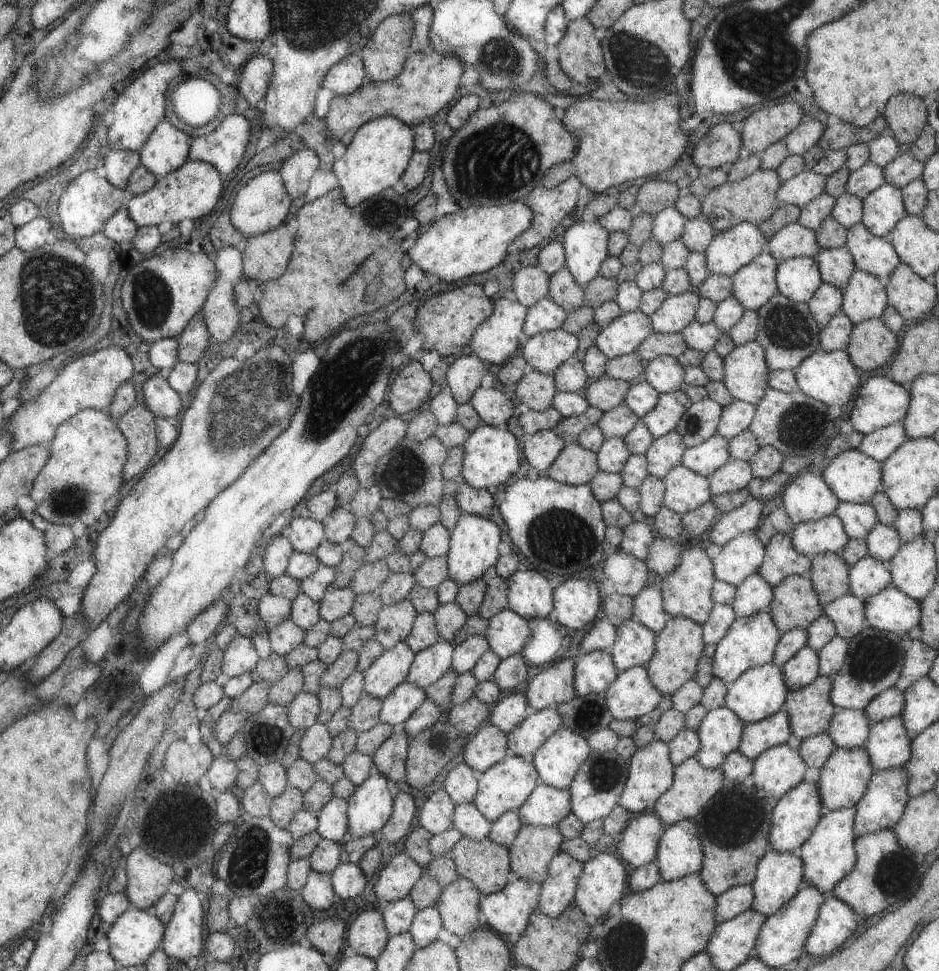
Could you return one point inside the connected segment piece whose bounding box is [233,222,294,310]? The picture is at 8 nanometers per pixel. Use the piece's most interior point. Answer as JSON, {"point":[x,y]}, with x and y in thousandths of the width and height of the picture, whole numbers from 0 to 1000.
{"point":[281,266]}

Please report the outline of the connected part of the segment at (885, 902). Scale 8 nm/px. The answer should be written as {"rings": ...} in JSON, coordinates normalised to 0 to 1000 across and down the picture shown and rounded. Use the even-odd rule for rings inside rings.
{"rings":[[[940,854],[917,859],[911,862],[908,875],[911,892],[904,900],[887,911],[883,922],[902,931],[916,945],[940,939],[949,931],[966,927],[977,917],[979,904],[983,902],[983,882],[981,878],[974,880],[968,877],[966,873],[960,873],[953,865],[951,855]]]}

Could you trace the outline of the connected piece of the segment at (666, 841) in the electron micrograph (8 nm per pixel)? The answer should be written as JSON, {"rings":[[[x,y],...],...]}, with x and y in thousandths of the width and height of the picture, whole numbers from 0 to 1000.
{"rings":[[[727,843],[707,854],[695,886],[704,907],[715,907],[741,899],[749,888],[747,867],[736,843]]]}

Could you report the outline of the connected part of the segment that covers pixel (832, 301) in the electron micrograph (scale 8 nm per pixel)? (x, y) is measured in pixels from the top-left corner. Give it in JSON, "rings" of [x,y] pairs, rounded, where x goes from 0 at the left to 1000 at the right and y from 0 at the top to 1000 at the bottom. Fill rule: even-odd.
{"rings":[[[875,290],[858,314],[864,327],[875,337],[883,332],[887,323],[895,319],[896,311],[897,298]]]}

